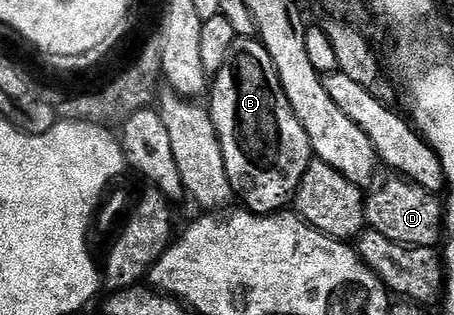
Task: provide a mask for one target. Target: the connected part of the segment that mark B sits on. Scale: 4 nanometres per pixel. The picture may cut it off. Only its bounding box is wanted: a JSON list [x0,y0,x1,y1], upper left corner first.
[209,38,313,216]

